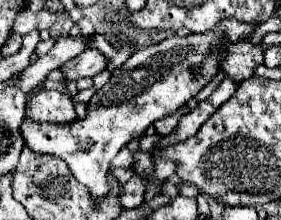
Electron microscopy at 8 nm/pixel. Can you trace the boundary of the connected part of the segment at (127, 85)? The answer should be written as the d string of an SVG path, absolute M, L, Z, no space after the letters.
M222 19L212 31L186 37L172 35L158 45L138 49L112 73L110 81L92 95L86 119L76 119L76 123L68 123L66 127L56 127L54 123L40 125L32 119L24 119L22 139L26 147L36 153L64 159L70 165L72 175L86 185L92 201L100 203L110 193L108 167L116 153L132 139L138 139L154 121L176 113L216 77L220 61L226 57L226 49L222 47L224 37L230 43L250 39L256 27L256 23Z

